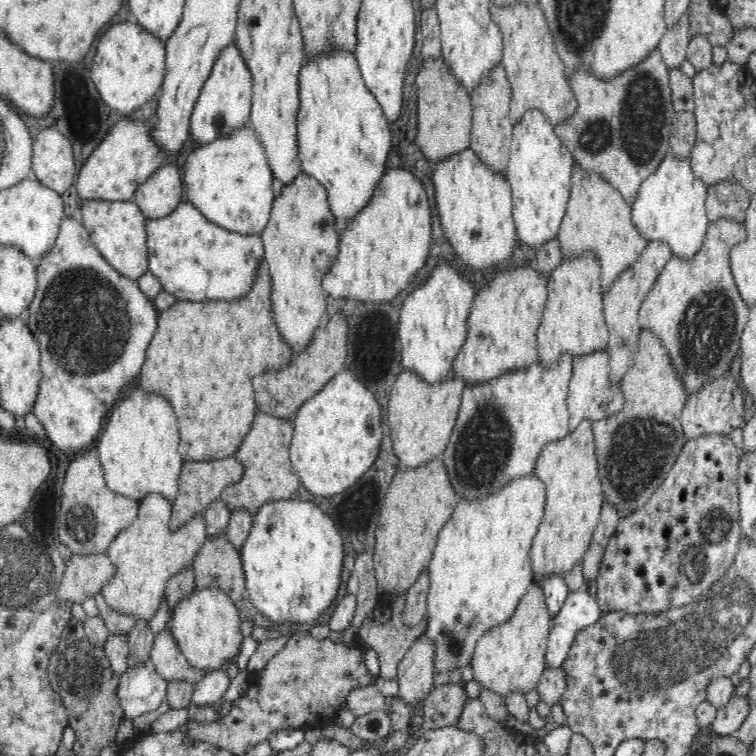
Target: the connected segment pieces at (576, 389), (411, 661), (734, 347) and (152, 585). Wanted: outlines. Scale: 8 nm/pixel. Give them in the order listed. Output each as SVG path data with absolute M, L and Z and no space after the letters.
M609 348L574 356L567 387L569 431L574 430L583 419L589 419L592 423L596 419L615 414L623 406L625 396L622 395L621 383L613 382L610 377L609 358Z
M425 633L411 643L404 658L397 666L399 698L408 704L416 704L430 697L435 671L436 643Z
M724 217L712 219L704 234L702 246L691 257L672 255L668 262L663 264L658 278L651 284L646 298L642 300L639 310L640 329L651 328L662 342L670 359L674 360L677 370L685 378L686 393L695 394L701 387L709 384L712 379L718 379L723 371L730 368L732 361L738 356L741 348L742 332L749 318L749 306L739 293L730 264L730 250L746 238L744 221L736 218Z
M148 491L139 501L139 511L134 522L119 531L107 547L107 555L114 565L115 572L104 584L101 595L108 607L126 616L150 621L162 604L168 578L180 574L184 568L193 564L194 557L207 538L205 519L195 513L177 529L170 529L172 501Z

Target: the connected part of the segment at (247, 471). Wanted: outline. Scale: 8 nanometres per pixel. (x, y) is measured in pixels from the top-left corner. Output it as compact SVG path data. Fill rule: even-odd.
M258 412L250 432L242 438L236 450L236 458L242 464L242 478L228 483L222 490L221 498L229 506L247 510L254 519L255 512L266 502L274 499L292 499L297 496L301 485L298 473L291 466L289 455L290 440L293 434L292 420L278 416L268 416Z

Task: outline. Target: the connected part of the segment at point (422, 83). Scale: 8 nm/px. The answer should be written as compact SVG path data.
M444 57L422 61L422 67L415 77L418 95L418 126L414 138L420 154L425 154L428 162L435 164L446 155L470 147L473 108L470 95L460 79L456 79L452 67Z

